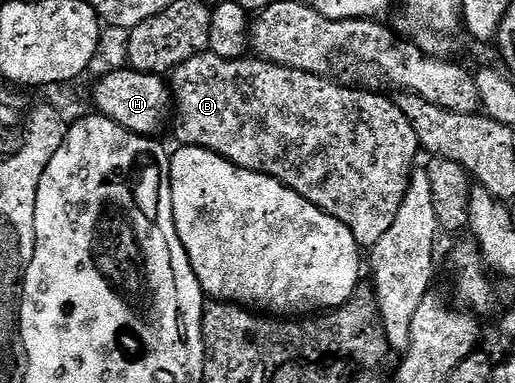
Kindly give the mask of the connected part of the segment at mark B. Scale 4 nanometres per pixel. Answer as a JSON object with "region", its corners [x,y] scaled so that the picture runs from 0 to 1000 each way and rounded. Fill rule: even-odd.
{"region":[[[398,136],[361,157],[330,193],[330,243],[338,258],[338,329],[342,319],[342,360],[350,381],[390,381],[423,407],[431,407],[472,444],[491,444],[503,454],[540,470],[550,486],[559,486],[579,512],[586,512],[602,533],[633,554],[649,574],[656,574],[680,595],[691,634],[703,648],[720,648],[750,616],[757,585],[765,585],[765,564],[773,564],[773,543],[781,543],[781,522],[792,499],[792,470],[810,431],[808,402],[817,399],[816,368],[775,274],[738,245],[720,245],[715,230],[685,230],[676,219],[621,204],[602,188],[586,188],[553,172],[534,172],[528,162],[509,162],[495,146],[472,151],[433,151],[410,136]]]}

